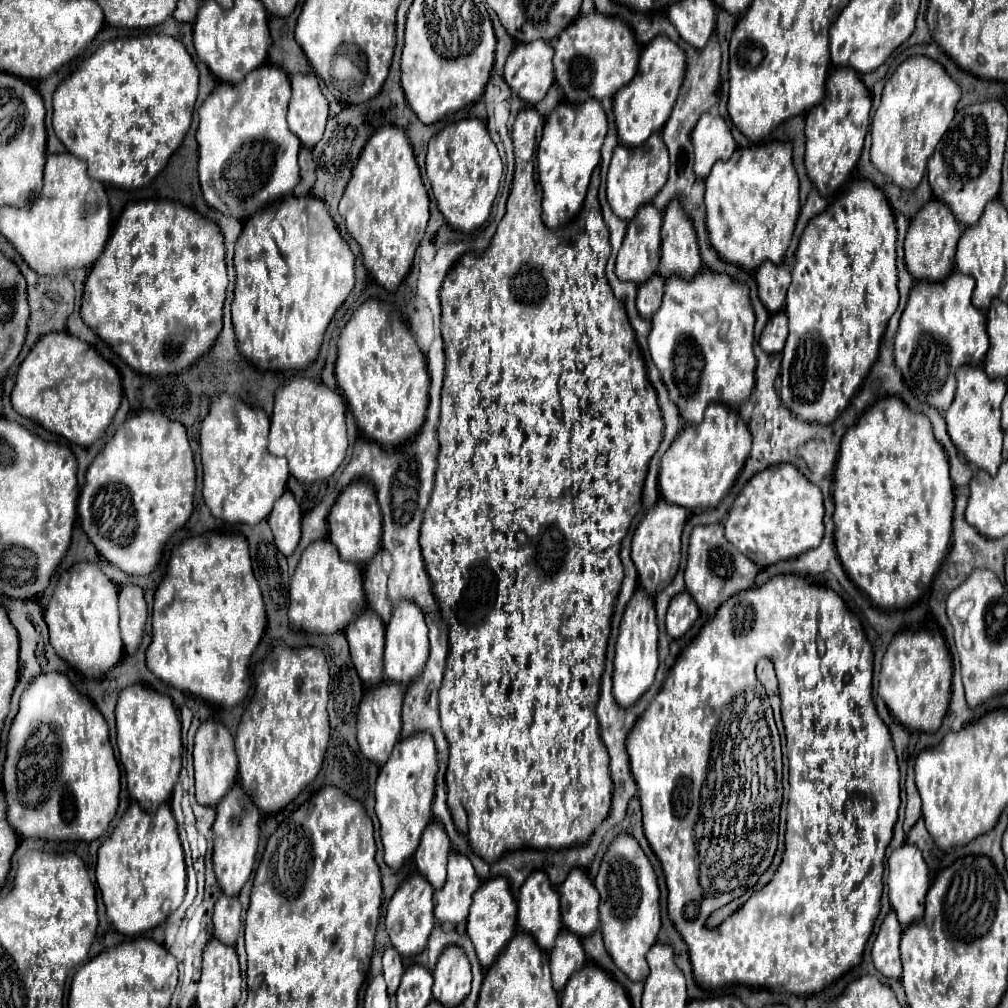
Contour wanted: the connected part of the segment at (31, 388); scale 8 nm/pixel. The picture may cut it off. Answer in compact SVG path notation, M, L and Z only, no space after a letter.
M66 331L48 333L36 341L22 361L12 389L12 407L52 433L76 445L92 445L112 423L122 399L118 371L88 343Z

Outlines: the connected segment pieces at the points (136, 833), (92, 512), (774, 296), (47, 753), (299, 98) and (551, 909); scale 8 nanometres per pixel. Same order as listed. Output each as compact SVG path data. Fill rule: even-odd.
M134 801L112 835L98 849L96 881L102 891L106 915L124 935L138 935L162 923L184 899L186 865L176 819L168 803L162 803L154 815L144 813Z
M150 409L130 413L86 471L86 483L78 501L82 529L106 561L124 573L148 575L158 565L164 543L190 519L194 487L196 471L184 425Z
M760 265L760 269L756 271L756 283L764 307L770 313L778 313L786 301L790 269L786 269L784 265Z
M60 673L38 675L32 681L32 685L28 685L28 689L22 693L20 711L14 717L14 723L12 723L10 735L8 735L8 745L6 745L4 795L6 795L6 803L8 803L10 825L16 829L16 833L20 833L24 837L44 837L44 839L52 839L52 841L94 841L100 835L104 835L106 829L110 827L110 821L112 821L116 807L118 807L118 793L120 793L120 769L118 769L118 763L114 759L114 753L112 753L112 747L108 741L108 727L106 727L106 721L100 715L100 711L94 707L94 703L86 695L76 691L76 687L68 681L66 675L60 675Z
M296 73L292 81L292 99L288 107L290 131L302 141L304 147L314 147L328 119L328 99L322 95L314 73Z
M544 871L530 873L520 889L518 925L522 931L532 933L534 941L544 951L552 949L556 933L562 929L560 897Z

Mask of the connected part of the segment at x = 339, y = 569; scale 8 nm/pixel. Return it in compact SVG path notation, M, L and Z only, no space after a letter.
M318 539L310 543L290 581L290 625L308 633L336 633L346 629L346 625L366 607L362 589L362 569L354 561L344 561L336 547L328 539Z

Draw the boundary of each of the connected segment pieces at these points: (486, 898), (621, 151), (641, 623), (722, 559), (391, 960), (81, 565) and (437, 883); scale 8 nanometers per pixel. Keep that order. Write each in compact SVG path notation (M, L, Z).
M494 877L474 893L474 903L470 907L466 931L474 943L480 965L488 969L496 961L508 939L512 939L512 933L516 931L516 899L510 891L510 883L506 881L506 877Z
M654 133L644 145L632 149L626 145L618 145L614 149L614 157L608 169L608 179L606 179L606 197L608 203L612 205L612 213L616 213L616 217L630 221L638 207L648 205L656 193L662 189L662 185L666 183L668 177L668 149L660 137L660 133Z
M636 589L624 617L620 621L620 633L616 641L616 657L614 657L614 697L622 707L634 705L644 691L652 685L656 669L658 669L658 627L656 627L656 609L654 597L648 597L644 589Z
M722 523L694 527L688 545L688 563L684 571L684 581L686 581L686 591L692 593L694 601L700 605L700 611L714 615L716 609L732 595L750 589L754 585L756 573L758 567L748 557L740 555L736 549L732 549L726 543Z
M386 947L384 955L382 955L382 965L384 965L384 977L388 983L388 995L394 995L398 985L400 985L400 977L404 973L404 965L402 965L402 957L394 947Z
M78 561L68 569L70 575L60 575L52 599L44 611L44 621L50 631L50 645L56 655L90 677L100 677L116 665L124 647L118 629L118 585L90 561Z
M430 821L422 833L414 861L434 889L442 889L446 881L446 859L450 853L450 839L438 821Z

